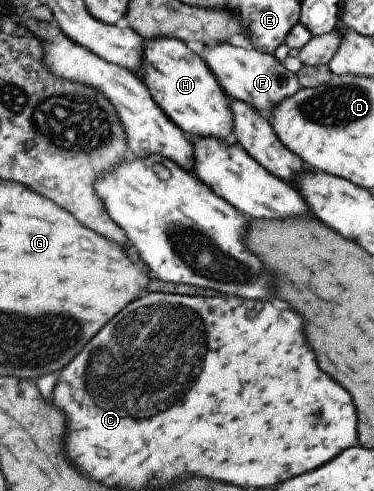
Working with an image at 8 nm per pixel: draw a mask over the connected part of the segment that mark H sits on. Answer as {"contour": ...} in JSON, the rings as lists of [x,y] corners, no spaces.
{"contour":[[[158,37],[143,44],[143,59],[138,74],[148,87],[152,100],[187,135],[213,137],[234,143],[233,118],[229,96],[225,94],[196,47],[180,39]]]}

